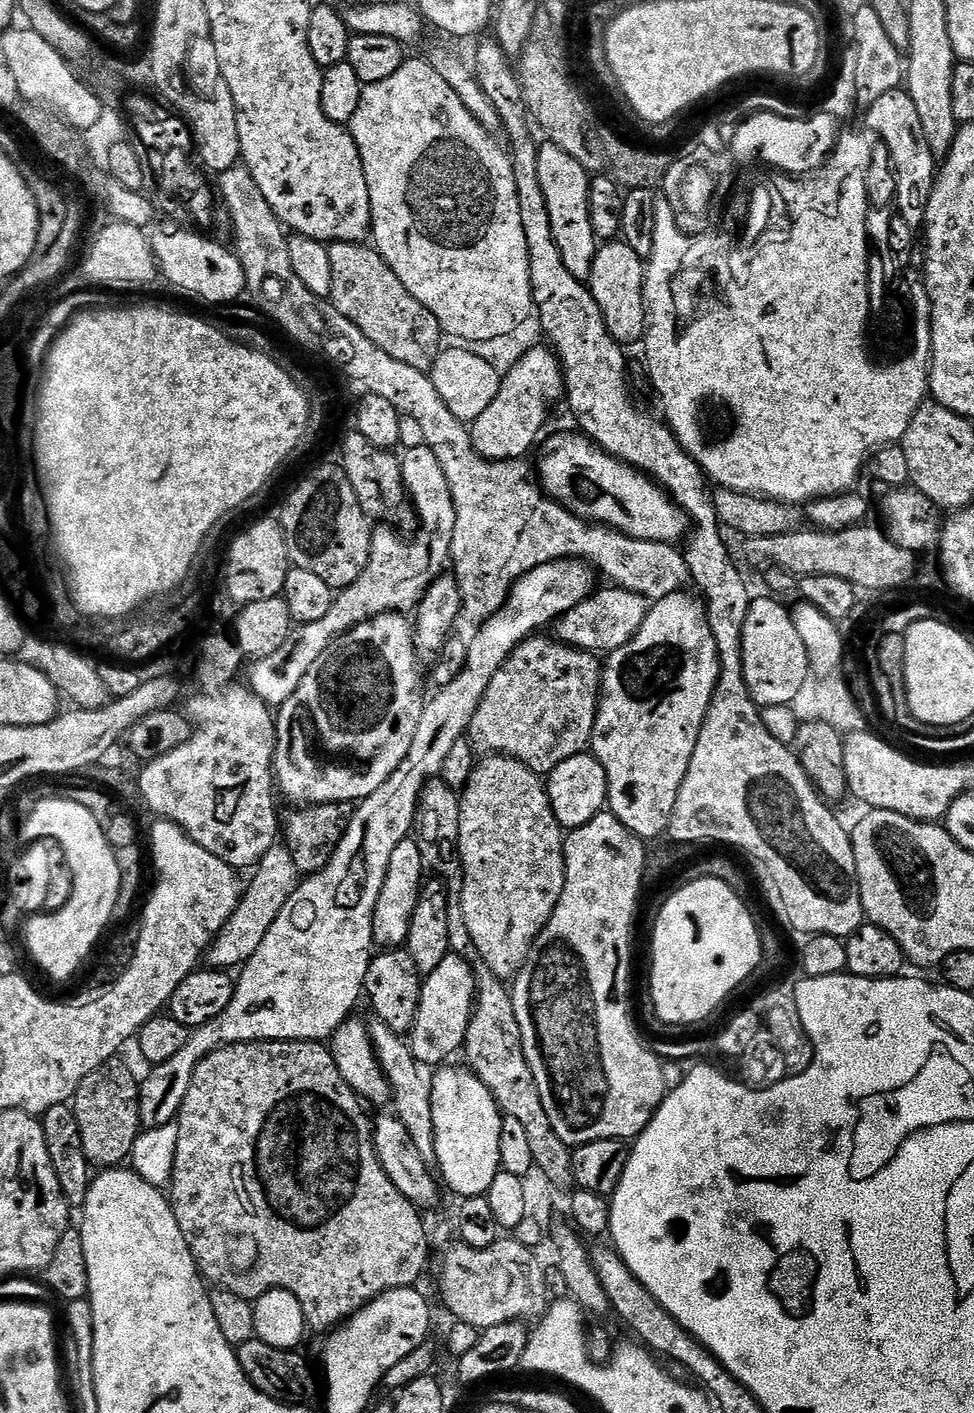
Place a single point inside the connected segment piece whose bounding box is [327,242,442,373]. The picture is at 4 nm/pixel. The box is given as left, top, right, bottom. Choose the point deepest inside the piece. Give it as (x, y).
(364, 289)

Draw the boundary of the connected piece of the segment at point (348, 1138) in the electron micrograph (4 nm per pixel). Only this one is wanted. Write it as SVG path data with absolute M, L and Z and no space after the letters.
M259 1040L253 1044L225 1044L213 1048L216 1049L196 1069L191 1069L192 1081L180 1104L180 1117L174 1120L178 1138L170 1181L172 1213L176 1215L180 1233L196 1260L201 1277L209 1285L217 1284L217 1289L249 1302L272 1288L286 1290L298 1298L305 1325L309 1329L325 1330L343 1324L358 1309L384 1292L413 1287L428 1264L428 1240L424 1237L421 1213L392 1185L379 1159L375 1155L368 1156L351 1118L332 1101L339 1098L336 1087L341 1087L342 1081L331 1053L325 1047L322 1049L319 1043L306 1040Z

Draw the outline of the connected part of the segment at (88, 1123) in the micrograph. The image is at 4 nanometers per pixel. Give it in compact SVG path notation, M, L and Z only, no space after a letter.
M97 1070L86 1074L70 1104L72 1116L76 1119L75 1135L80 1141L81 1153L96 1170L123 1165L129 1159L132 1143L138 1135L138 1120L135 1116L138 1076L136 1078L132 1072L104 1071Z

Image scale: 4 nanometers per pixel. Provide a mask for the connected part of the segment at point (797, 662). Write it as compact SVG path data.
M768 594L761 595L757 595L746 610L740 631L740 662L744 681L753 704L763 707L791 705L804 680L810 676L808 651L794 630L789 609L776 601L779 599Z

